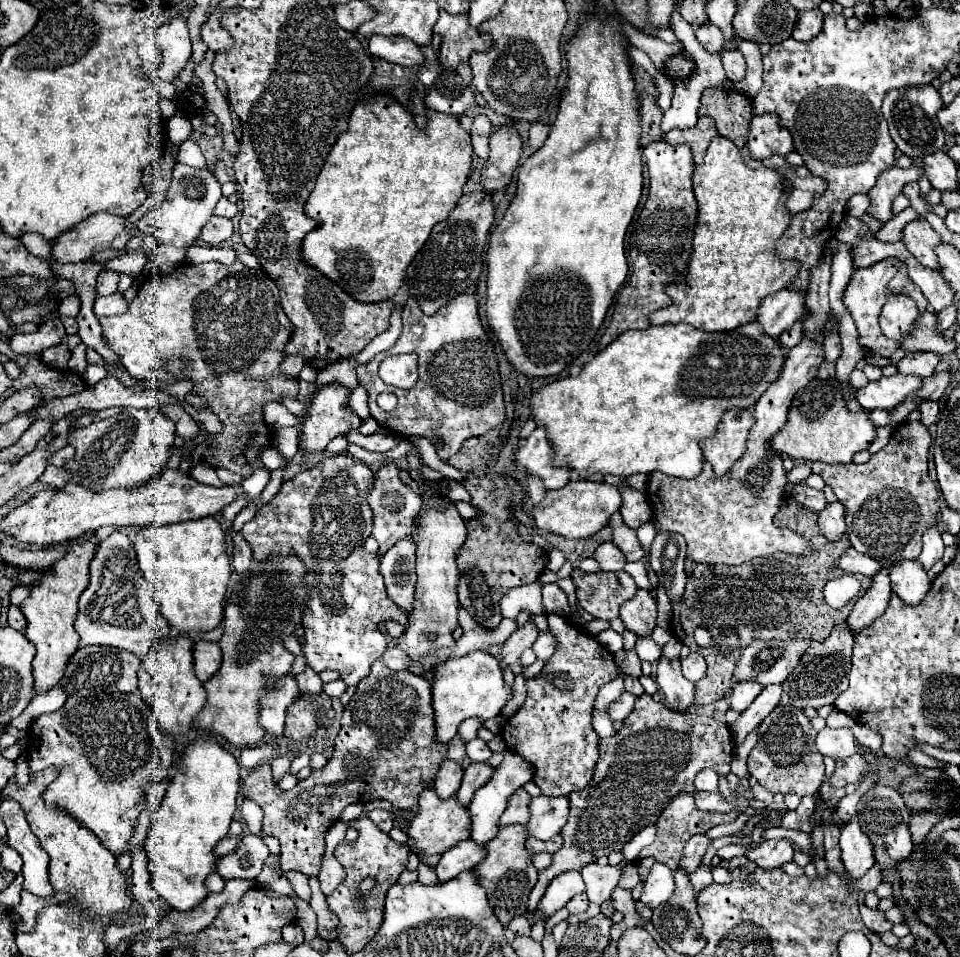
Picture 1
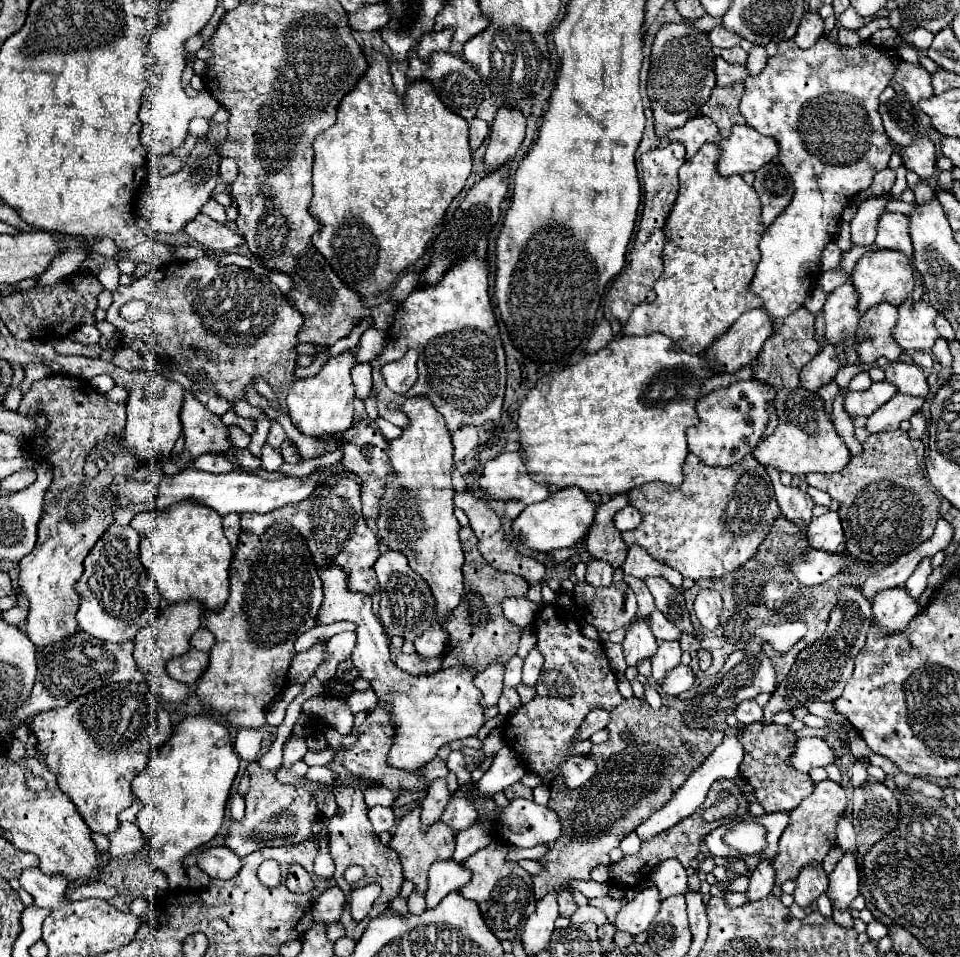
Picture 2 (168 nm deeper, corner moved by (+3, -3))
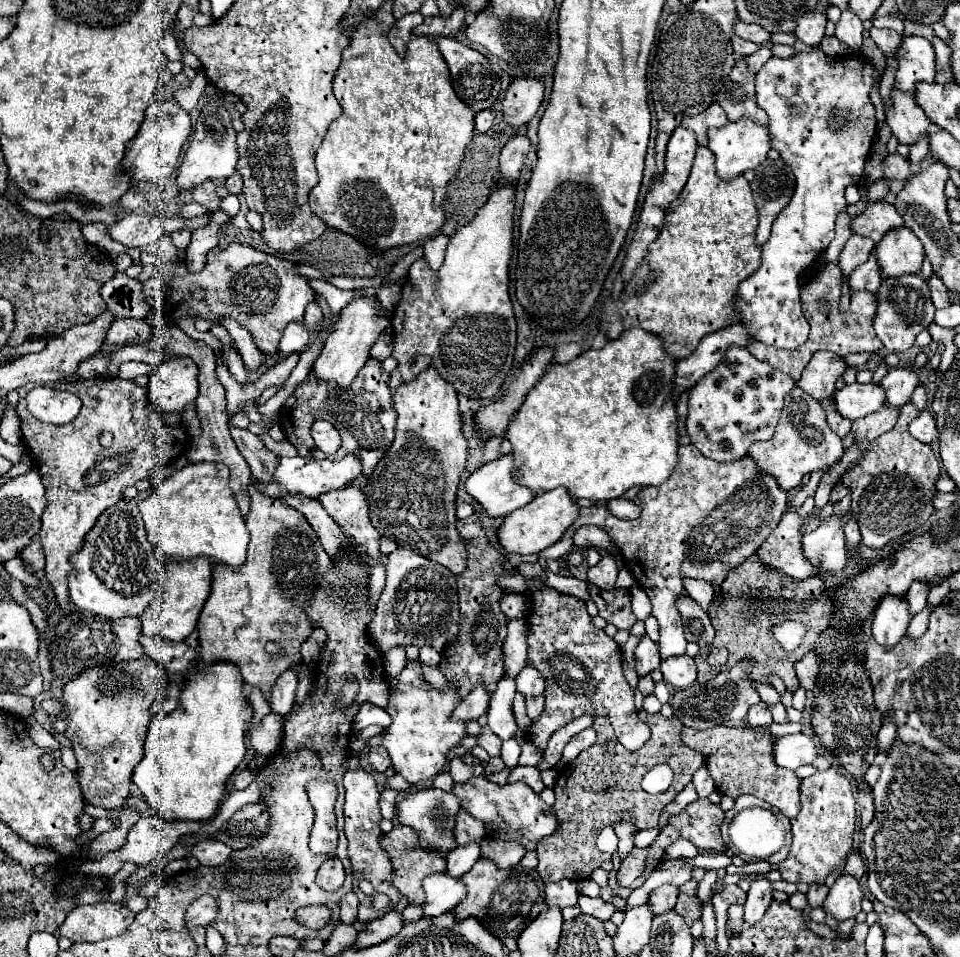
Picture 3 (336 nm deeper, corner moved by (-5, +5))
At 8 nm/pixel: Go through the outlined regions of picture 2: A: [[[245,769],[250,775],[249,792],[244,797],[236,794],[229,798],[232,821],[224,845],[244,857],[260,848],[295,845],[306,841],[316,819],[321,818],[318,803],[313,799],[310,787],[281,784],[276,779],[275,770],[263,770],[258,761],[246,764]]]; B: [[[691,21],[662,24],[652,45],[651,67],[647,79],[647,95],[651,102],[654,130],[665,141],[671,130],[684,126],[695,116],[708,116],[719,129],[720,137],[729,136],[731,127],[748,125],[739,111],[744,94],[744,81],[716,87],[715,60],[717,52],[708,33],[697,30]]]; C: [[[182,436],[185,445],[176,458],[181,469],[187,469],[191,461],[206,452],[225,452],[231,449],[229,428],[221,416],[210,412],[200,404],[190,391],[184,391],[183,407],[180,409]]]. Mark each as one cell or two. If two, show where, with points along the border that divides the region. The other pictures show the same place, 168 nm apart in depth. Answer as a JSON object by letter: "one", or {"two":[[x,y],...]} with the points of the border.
{"A":{"two":[[244,797],[245,807],[243,815],[239,821],[232,821]]},"B":{"two":[[715,86],[710,96],[700,108],[700,114]]},"C":"one"}

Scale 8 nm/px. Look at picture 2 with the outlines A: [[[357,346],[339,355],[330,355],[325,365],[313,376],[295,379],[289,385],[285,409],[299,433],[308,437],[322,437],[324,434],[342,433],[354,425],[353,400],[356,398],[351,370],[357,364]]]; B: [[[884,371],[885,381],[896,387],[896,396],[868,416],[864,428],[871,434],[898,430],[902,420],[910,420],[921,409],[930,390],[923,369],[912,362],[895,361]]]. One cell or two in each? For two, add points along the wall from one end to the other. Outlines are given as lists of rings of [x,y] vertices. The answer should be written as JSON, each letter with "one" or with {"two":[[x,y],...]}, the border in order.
{"A":"one","B":{"two":[[896,394],[914,395],[924,399]]}}

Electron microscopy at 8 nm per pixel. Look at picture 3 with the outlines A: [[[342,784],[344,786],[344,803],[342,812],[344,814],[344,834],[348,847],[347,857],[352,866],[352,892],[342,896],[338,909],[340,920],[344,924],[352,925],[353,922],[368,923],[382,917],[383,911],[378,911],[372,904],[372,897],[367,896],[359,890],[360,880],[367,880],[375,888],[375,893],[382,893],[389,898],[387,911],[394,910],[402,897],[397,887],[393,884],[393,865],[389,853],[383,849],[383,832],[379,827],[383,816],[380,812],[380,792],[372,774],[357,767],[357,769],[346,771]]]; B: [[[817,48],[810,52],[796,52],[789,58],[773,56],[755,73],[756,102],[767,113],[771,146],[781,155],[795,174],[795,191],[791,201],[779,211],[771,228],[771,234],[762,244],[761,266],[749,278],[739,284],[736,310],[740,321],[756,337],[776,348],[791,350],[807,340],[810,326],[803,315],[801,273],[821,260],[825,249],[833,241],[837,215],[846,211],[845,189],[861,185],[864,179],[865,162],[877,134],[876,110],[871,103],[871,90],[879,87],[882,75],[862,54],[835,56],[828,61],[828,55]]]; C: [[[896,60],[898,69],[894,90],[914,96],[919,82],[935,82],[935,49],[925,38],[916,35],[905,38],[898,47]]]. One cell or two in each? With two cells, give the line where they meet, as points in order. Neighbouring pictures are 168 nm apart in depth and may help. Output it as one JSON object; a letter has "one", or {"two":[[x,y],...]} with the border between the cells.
{"A":{"two":[[352,892],[358,901],[357,920]]},"B":"one","C":"one"}

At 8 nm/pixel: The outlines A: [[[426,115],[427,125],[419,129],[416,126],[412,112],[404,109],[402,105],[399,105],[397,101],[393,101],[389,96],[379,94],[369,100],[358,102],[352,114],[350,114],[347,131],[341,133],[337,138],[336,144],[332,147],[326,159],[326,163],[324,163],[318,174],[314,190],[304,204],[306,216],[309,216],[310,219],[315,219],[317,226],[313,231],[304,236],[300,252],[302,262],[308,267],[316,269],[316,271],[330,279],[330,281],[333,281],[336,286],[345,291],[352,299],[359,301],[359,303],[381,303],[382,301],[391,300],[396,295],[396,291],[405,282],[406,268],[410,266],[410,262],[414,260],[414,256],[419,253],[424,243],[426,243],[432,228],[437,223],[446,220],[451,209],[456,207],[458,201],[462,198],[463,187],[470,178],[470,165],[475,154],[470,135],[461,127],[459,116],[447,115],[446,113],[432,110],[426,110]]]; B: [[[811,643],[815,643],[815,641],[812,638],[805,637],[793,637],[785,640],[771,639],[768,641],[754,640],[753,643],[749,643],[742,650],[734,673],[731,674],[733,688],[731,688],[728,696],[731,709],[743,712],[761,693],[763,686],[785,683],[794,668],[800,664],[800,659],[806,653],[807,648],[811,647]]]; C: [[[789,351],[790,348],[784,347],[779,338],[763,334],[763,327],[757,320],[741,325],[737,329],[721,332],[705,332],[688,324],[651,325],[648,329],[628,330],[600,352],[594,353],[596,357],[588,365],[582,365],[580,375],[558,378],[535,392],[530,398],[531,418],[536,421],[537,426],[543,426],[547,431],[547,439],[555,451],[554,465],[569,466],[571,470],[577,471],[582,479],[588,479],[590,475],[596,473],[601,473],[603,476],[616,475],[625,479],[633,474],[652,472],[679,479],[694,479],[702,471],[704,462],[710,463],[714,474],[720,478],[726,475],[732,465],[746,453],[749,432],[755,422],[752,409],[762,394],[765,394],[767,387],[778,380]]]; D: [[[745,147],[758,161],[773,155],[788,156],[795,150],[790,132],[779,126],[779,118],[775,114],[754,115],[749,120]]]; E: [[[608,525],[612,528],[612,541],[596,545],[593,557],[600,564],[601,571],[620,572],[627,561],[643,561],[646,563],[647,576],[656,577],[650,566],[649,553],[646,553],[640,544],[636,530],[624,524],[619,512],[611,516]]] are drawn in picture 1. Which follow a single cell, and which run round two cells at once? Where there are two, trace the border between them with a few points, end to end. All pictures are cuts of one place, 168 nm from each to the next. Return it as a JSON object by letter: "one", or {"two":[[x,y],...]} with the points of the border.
{"A":"one","B":{"two":[[733,684],[736,681],[754,679],[763,685]]},"C":{"two":[[751,410],[730,409],[721,417],[714,434],[707,436],[700,443],[705,461]]},"D":"one","E":{"two":[[610,541],[621,551],[627,560]]}}

